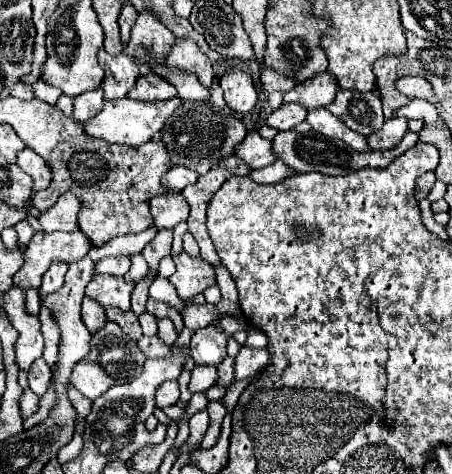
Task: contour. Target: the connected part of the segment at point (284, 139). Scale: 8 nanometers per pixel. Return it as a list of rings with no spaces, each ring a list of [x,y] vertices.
[[[281,131],[277,133],[277,137],[273,139],[273,149],[277,153],[279,159],[287,161],[287,165],[293,165],[293,169],[297,169],[299,173],[323,173],[323,175],[349,175],[349,173],[355,173],[359,169],[365,169],[365,167],[375,167],[377,163],[375,161],[383,161],[383,163],[389,163],[389,161],[395,161],[399,155],[403,155],[407,149],[411,149],[415,143],[419,141],[417,133],[413,131],[407,131],[403,141],[389,149],[389,151],[371,151],[371,153],[355,153],[351,147],[347,147],[343,141],[339,139],[327,139],[315,131],[307,131],[307,133],[297,133],[297,131]]]

